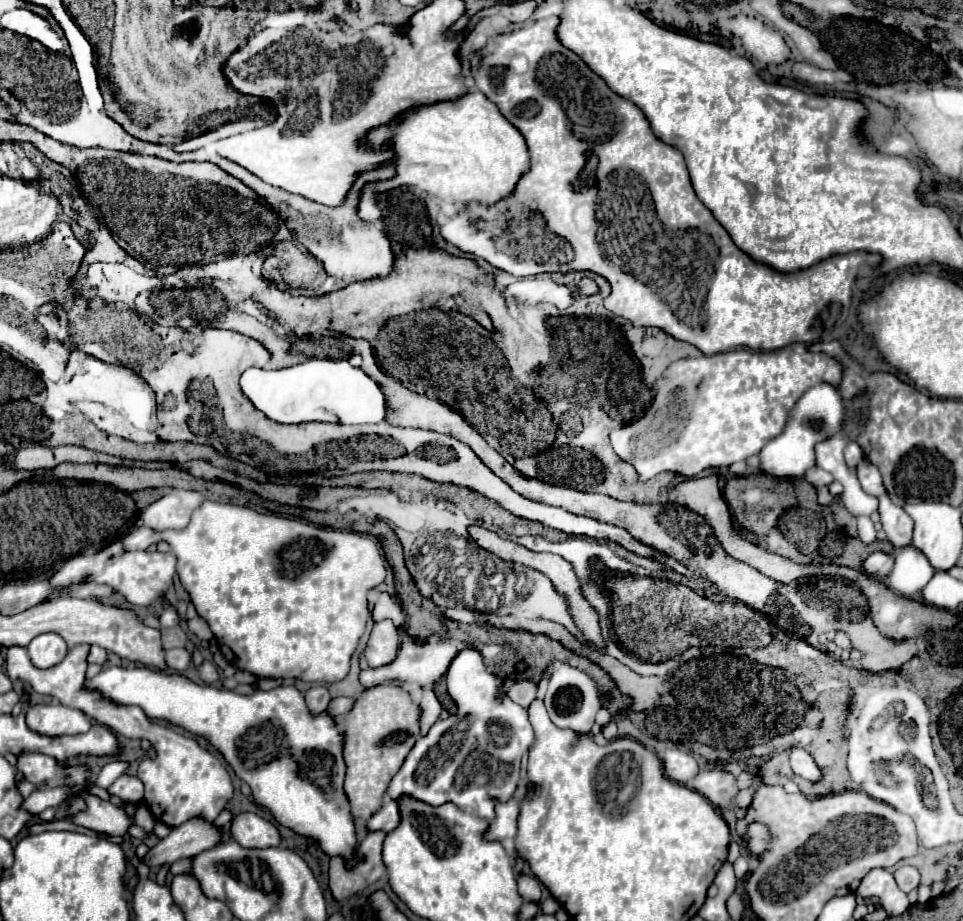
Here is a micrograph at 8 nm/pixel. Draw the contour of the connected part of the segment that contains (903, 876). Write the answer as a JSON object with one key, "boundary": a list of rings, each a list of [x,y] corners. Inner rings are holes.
{"boundary":[[[903,866],[903,868],[897,868],[893,876],[895,876],[895,880],[897,880],[899,888],[901,888],[903,892],[907,892],[907,894],[919,888],[919,880],[921,880],[921,876],[919,876],[917,868],[913,868],[913,866]]]}

